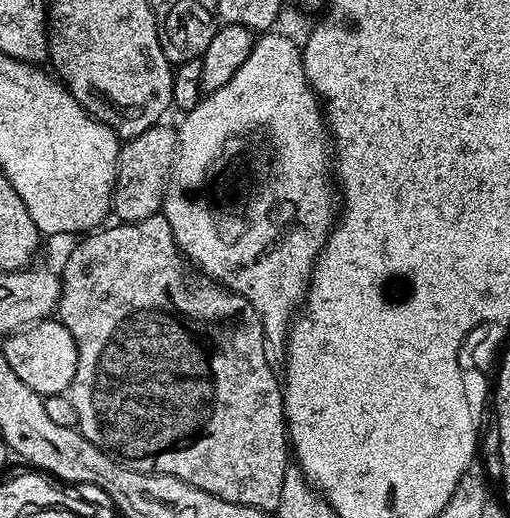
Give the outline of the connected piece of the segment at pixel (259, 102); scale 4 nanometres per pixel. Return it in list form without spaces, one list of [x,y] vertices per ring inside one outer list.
[[[268,31],[263,35],[257,36],[252,42],[252,50],[250,51],[250,56],[246,58],[246,63],[242,63],[242,67],[238,67],[238,71],[234,71],[234,79],[230,79],[230,83],[226,83],[226,87],[218,87],[218,91],[201,96],[200,100],[196,102],[196,106],[183,114],[184,122],[178,125],[180,149],[176,152],[176,166],[172,169],[172,176],[168,182],[168,191],[164,198],[164,208],[162,210],[162,216],[168,220],[174,231],[176,246],[179,247],[180,252],[184,254],[185,258],[193,266],[200,265],[199,272],[203,276],[210,277],[214,281],[219,281],[221,285],[231,289],[233,293],[239,293],[241,297],[246,298],[252,308],[260,314],[264,328],[268,331],[278,328],[279,325],[285,324],[284,326],[287,326],[295,318],[298,310],[301,308],[304,294],[308,291],[308,283],[312,280],[312,266],[316,263],[316,256],[324,249],[324,245],[328,241],[328,236],[332,234],[333,228],[338,221],[338,197],[334,192],[334,173],[330,168],[330,161],[328,165],[328,153],[330,157],[330,130],[326,124],[326,113],[322,108],[321,98],[316,96],[315,89],[308,84],[308,76],[304,74],[304,54],[301,46],[299,44],[295,45],[290,38],[283,37],[282,34],[276,32]]]

